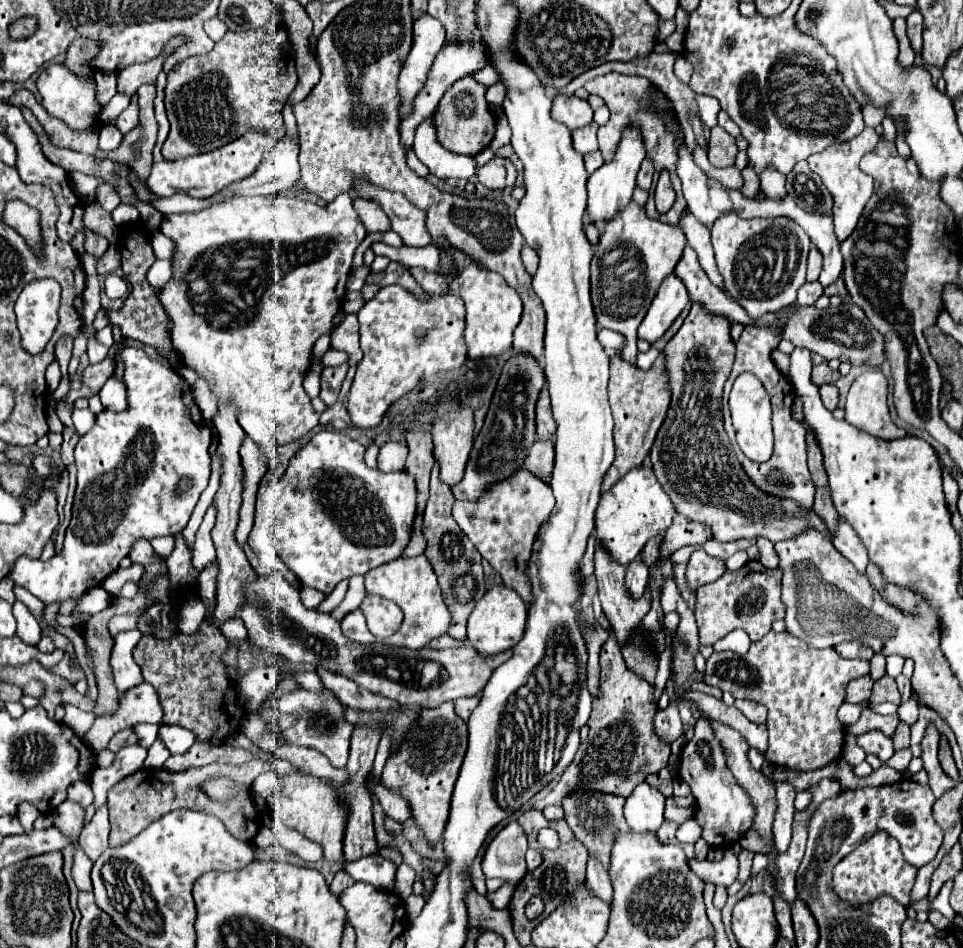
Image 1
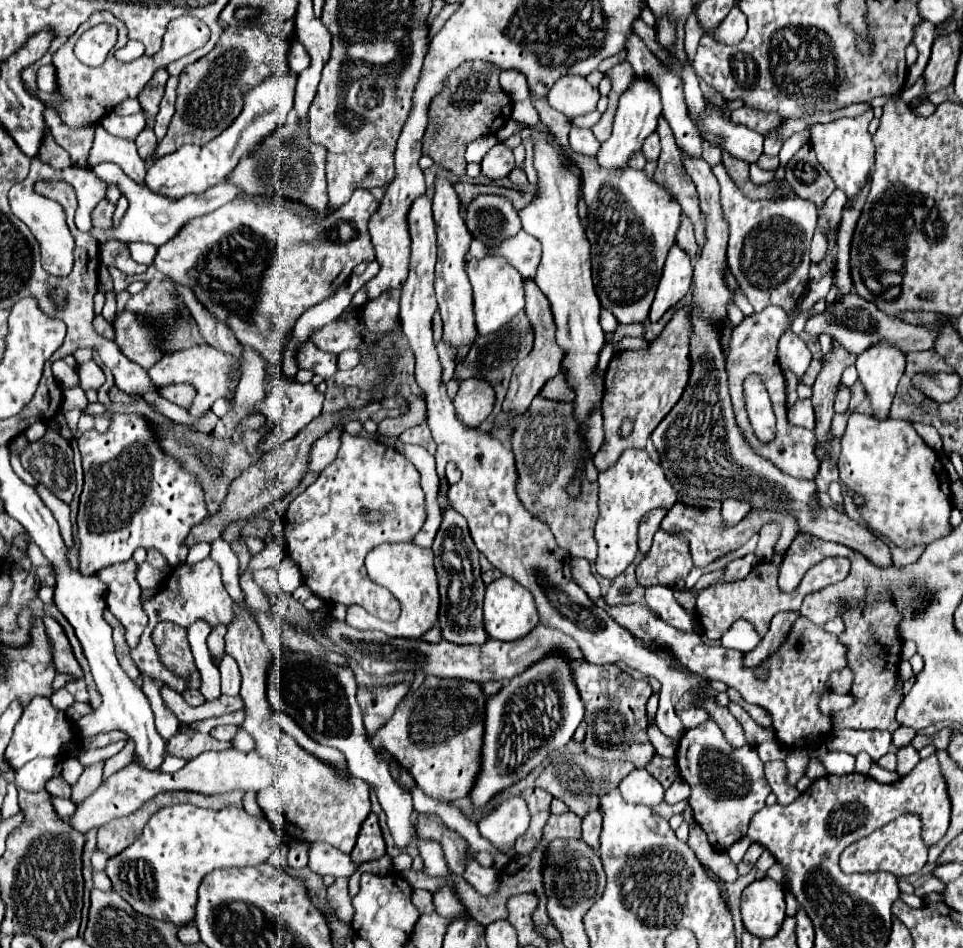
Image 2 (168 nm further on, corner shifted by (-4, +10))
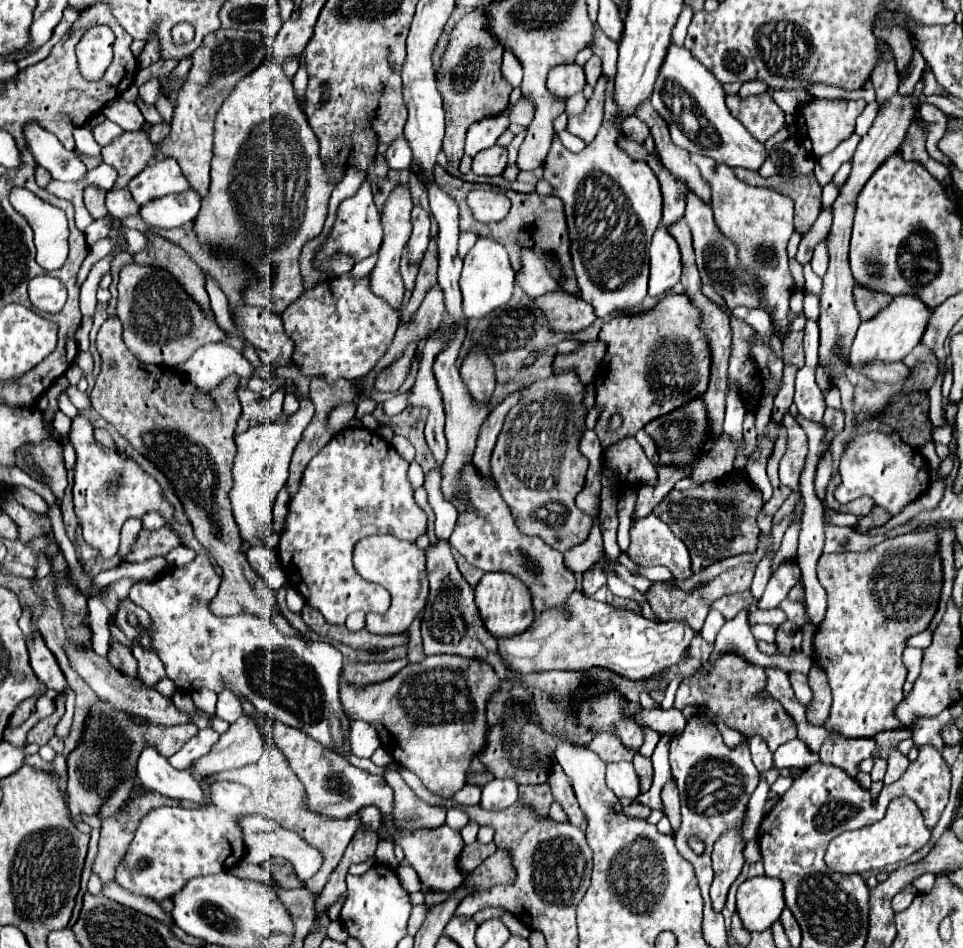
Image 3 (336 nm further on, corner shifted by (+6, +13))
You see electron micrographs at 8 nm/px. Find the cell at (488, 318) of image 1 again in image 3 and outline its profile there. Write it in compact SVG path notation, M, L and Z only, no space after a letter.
M479 238L463 258L463 272L459 280L463 298L465 298L465 306L463 306L465 316L483 318L491 310L507 304L507 300L513 294L513 280L515 280L515 272L511 268L507 250L499 246L499 242L491 242L491 238Z

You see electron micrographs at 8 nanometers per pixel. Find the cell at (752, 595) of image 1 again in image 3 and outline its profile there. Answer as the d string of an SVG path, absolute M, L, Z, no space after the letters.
M745 590L745 592L741 592L741 594L733 594L733 596L723 596L723 598L719 598L717 602L713 602L711 608L713 608L713 610L719 610L725 620L731 620L731 618L735 618L735 614L737 614L739 610L743 610L743 608L747 608L749 612L757 610L757 602L753 600L751 592Z

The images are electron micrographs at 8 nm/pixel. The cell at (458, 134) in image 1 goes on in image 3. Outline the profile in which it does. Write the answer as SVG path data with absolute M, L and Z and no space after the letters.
M473 10L463 16L451 32L451 40L437 74L437 88L445 106L443 152L455 168L465 154L463 146L467 128L481 118L501 114L509 104L509 94L513 86L501 74L503 50L505 48L499 46L499 42L491 38L491 34L487 34L487 14L483 14L483 10Z

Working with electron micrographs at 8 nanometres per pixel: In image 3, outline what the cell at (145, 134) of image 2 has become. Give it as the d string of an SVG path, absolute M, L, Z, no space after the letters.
M117 98L115 102L109 102L107 106L103 106L101 112L109 120L115 120L123 130L141 130L143 122L145 122L139 108L131 102L127 102L125 98Z

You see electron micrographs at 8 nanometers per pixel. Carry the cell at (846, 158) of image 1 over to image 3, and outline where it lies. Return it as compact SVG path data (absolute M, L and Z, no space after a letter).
M813 100L813 102L805 102L797 110L797 116L795 116L797 134L799 134L805 150L813 158L829 154L841 140L845 140L845 138L849 138L853 134L855 120L863 112L863 108L865 108L865 100L857 100L857 102L837 102L837 100Z

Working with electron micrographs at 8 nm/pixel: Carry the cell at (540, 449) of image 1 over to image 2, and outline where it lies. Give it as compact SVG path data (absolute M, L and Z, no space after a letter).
M535 397L531 407L523 413L511 439L519 473L517 493L533 515L541 517L551 525L559 547L567 549L573 557L583 557L593 563L597 559L597 543L593 537L593 525L599 517L597 483L583 481L583 491L579 499L569 499L565 493L565 487L573 477L573 467L577 465L583 443L577 421L573 419L571 411L571 403L555 403L549 399Z

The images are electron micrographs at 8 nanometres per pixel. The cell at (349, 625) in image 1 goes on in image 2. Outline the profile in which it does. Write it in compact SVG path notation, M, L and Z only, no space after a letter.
M383 543L377 545L365 559L367 573L371 581L375 581L381 587L387 587L401 603L401 615L395 623L385 623L373 615L369 615L361 607L349 607L347 609L347 623L357 629L377 629L391 637L407 637L407 639L419 639L425 635L439 617L439 589L437 589L437 577L433 567L433 553L431 549L417 547L415 543Z

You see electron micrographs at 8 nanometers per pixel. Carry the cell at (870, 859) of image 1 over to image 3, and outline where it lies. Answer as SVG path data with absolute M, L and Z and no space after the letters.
M893 798L881 822L853 832L843 832L833 838L825 854L825 864L833 872L841 874L863 874L867 870L881 870L887 864L899 864L907 860L913 852L927 844L929 836L929 828L925 826L923 814L917 804L911 802L911 798Z

